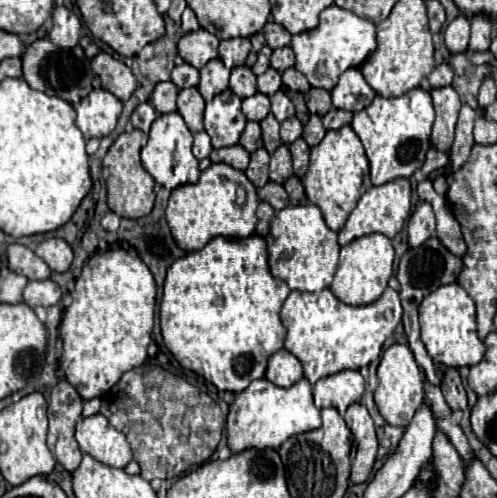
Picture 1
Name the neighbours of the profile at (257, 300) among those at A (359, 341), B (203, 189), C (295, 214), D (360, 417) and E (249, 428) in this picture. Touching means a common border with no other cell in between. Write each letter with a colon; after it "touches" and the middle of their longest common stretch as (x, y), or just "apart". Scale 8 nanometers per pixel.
A: touches (281, 321)
B: touches (219, 235)
C: touches (269, 267)
D: apart
E: touches (248, 384)

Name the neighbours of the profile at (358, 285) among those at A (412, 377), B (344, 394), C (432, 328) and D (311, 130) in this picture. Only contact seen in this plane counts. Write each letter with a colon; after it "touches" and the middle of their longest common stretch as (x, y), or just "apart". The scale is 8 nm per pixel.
A: apart
B: apart
C: apart
D: apart

